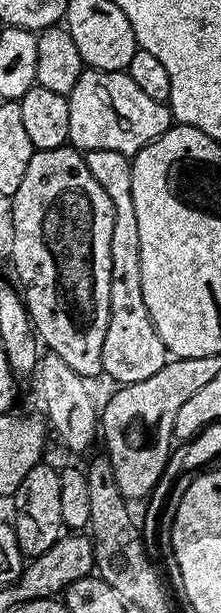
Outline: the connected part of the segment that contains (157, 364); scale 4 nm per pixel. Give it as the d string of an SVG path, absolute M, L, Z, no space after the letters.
M106 148L87 151L84 154L84 163L86 168L90 168L90 176L94 176L98 184L102 184L102 192L110 196L110 204L114 208L114 232L110 232L110 324L106 324L106 344L102 344L104 374L112 377L116 384L146 380L169 361L170 355L150 320L146 300L142 300L142 260L138 244L138 216L134 216L132 164L129 155L122 152L106 152Z

